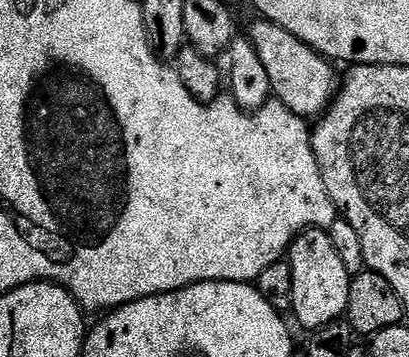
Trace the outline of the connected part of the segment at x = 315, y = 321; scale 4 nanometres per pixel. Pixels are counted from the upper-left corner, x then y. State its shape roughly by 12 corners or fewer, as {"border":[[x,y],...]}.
{"border":[[327,231],[288,248],[290,313],[315,331],[347,314],[353,274]]}

